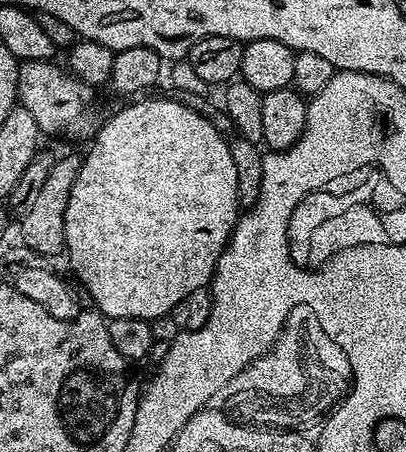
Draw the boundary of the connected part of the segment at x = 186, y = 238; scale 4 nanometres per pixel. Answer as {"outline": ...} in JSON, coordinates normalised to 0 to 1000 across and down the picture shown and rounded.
{"outline":[[[426,212],[369,215],[330,219],[323,232],[303,237],[293,250],[281,250],[261,270],[249,270],[246,283],[229,296],[222,332],[202,347],[197,387],[187,387],[187,405],[177,405],[177,431],[167,440],[163,469],[163,538],[160,558],[172,558],[172,586],[192,611],[197,628],[212,637],[224,657],[229,681],[239,684],[254,701],[293,701],[296,706],[355,706],[382,710],[389,701],[406,701],[431,690],[446,666],[458,666],[485,639],[505,642],[517,619],[527,615],[527,593],[554,555],[576,500],[586,496],[591,478],[591,447],[586,416],[581,414],[581,369],[571,363],[571,334],[567,312],[522,281],[522,272],[453,237],[451,228],[431,221]]]}

